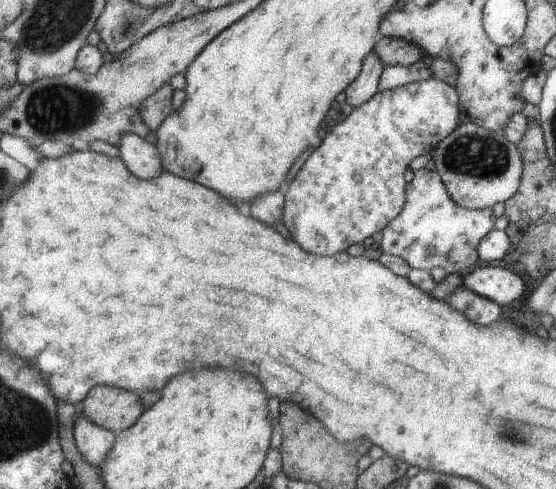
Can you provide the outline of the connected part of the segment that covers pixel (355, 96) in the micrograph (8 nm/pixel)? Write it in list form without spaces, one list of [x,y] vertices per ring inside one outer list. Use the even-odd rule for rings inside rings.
[[[371,50],[363,60],[359,76],[344,88],[345,102],[352,108],[367,102],[379,90],[380,74],[383,70],[380,58]]]

